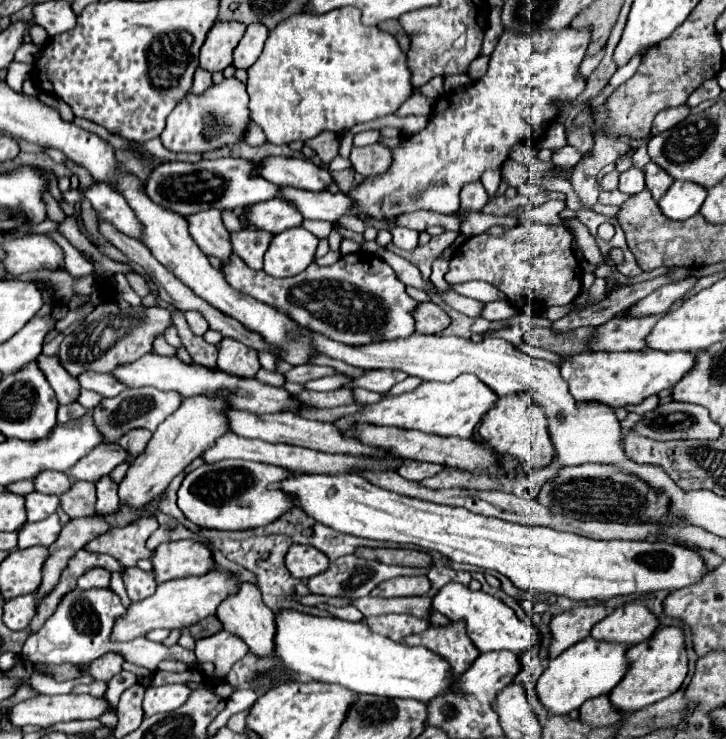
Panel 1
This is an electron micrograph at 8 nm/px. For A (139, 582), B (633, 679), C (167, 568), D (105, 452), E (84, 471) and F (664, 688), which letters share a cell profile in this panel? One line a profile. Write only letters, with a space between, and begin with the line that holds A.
A
B F
C
D E

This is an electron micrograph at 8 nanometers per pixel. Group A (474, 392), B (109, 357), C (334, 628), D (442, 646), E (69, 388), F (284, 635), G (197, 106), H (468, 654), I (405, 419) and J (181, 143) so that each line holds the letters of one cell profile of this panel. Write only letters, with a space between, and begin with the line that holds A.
A I
B
C F
D H
E
G J

